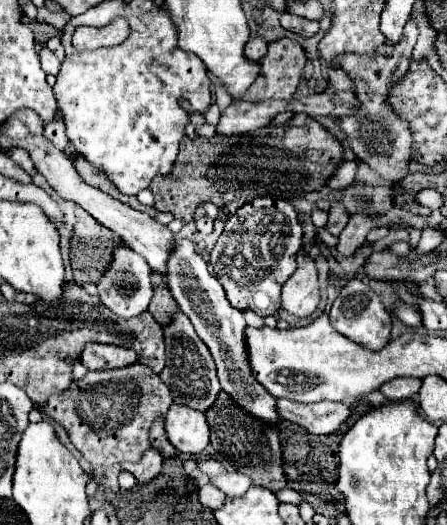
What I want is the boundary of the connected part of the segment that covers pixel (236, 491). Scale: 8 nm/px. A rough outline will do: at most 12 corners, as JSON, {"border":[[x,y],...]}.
{"border":[[239,472],[209,478],[225,496],[241,496],[251,478]]}

